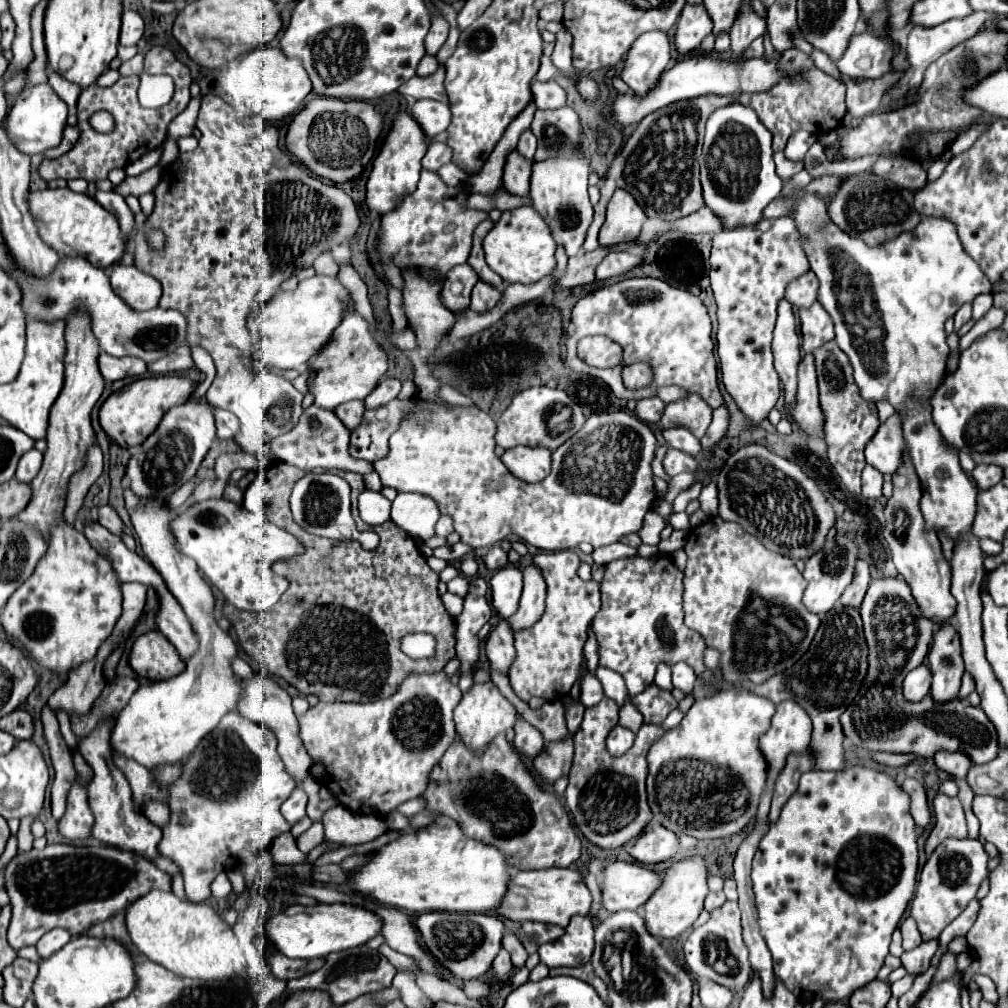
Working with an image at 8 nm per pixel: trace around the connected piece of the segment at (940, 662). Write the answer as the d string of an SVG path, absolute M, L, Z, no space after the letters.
M950 621L942 623L932 639L932 647L928 653L928 663L934 673L932 679L932 695L940 703L946 699L954 699L960 691L960 679L964 675L964 663L960 657L958 631Z

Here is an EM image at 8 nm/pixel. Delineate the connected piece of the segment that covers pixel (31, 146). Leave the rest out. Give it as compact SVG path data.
M40 83L40 85L32 85L26 87L14 107L8 113L8 121L6 121L6 131L12 139L12 143L26 155L34 155L34 153L44 153L50 147L56 147L62 139L62 129L66 127L66 117L68 117L68 107L66 103L56 95L56 91L50 87L50 83Z

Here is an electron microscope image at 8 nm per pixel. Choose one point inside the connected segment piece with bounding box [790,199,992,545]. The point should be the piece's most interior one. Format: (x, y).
(888, 304)

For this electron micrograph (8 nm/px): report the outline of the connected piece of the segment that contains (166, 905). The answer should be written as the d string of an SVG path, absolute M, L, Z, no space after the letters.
M150 891L126 909L126 925L136 949L178 977L234 979L246 975L246 957L232 927L206 903L184 903L174 893Z

